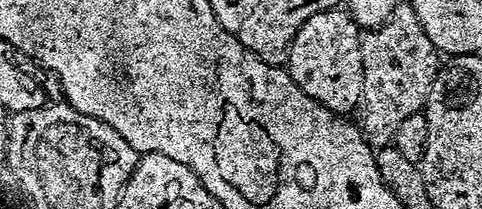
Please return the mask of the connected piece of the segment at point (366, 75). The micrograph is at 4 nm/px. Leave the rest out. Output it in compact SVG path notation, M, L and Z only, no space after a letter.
M393 16L382 26L377 26L375 30L367 31L363 35L360 43L362 52L362 96L358 107L358 125L360 136L373 148L381 146L391 146L394 132L398 132L398 124L406 120L406 116L414 116L421 113L428 105L430 88L434 84L437 72L442 65L441 55L438 53L436 45L426 36L420 23L415 17L400 18Z

